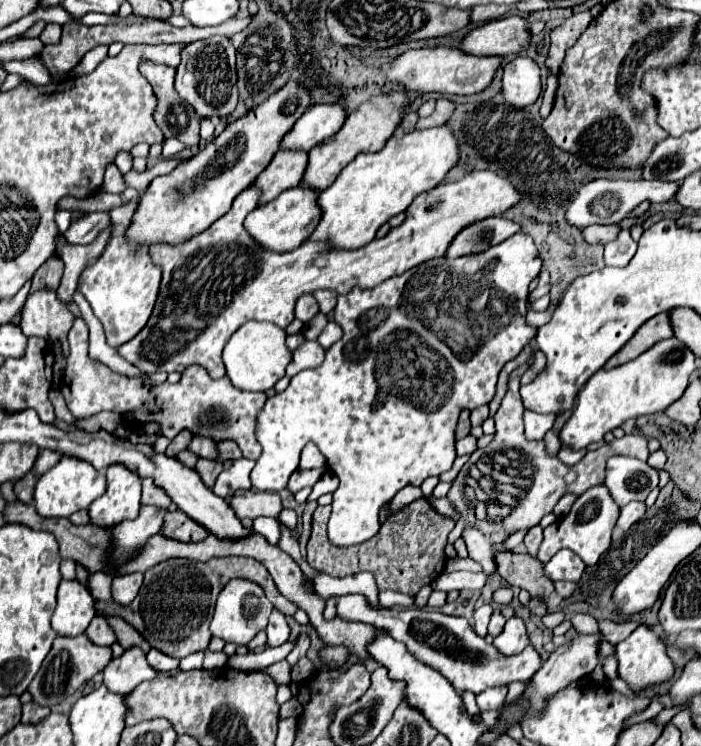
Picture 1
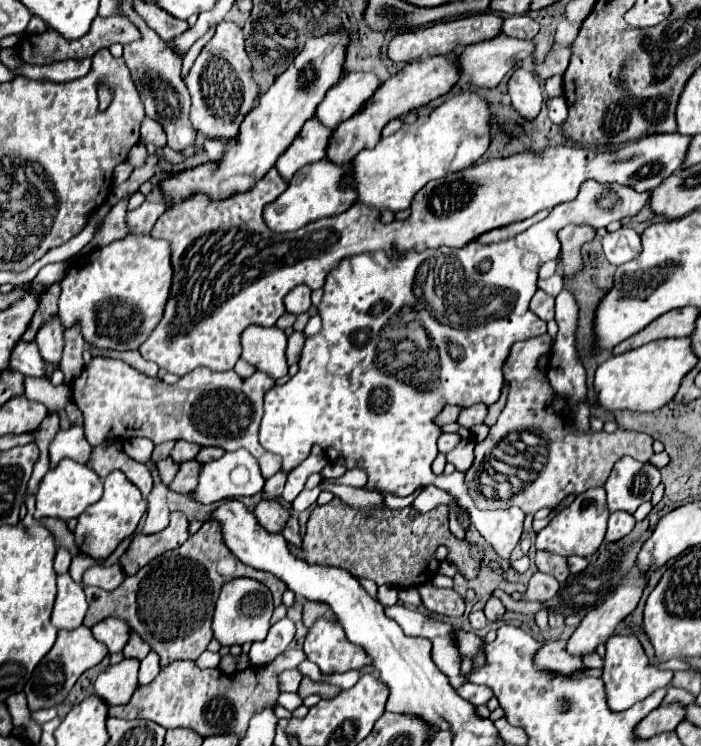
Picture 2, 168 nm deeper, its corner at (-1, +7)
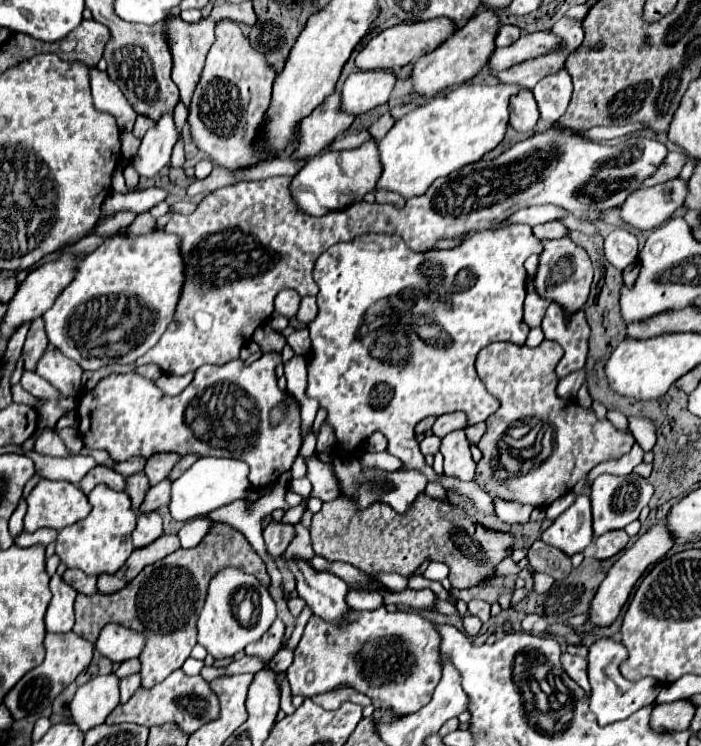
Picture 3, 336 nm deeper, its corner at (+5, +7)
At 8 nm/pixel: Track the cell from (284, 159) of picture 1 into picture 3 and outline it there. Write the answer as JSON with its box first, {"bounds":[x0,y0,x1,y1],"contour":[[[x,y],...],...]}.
{"bounds":[296,87,354,159],"contour":[[[336,87],[336,91],[324,103],[320,103],[318,109],[300,121],[300,139],[296,147],[296,155],[300,159],[322,153],[334,141],[334,137],[350,129],[354,115],[342,111],[340,105],[340,87]]]}

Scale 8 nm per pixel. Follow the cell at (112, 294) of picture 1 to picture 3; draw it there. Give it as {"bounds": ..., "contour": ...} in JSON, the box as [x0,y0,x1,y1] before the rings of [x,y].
{"bounds":[42,231,184,371],"contour":[[[166,231],[146,235],[114,235],[90,253],[74,281],[42,315],[48,341],[84,371],[104,365],[132,365],[158,343],[170,325],[184,285],[180,237]]]}

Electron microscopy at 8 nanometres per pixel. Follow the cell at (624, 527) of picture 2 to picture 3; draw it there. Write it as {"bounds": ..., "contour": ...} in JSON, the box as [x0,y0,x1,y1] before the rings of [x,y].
{"bounds":[596,531,628,561],"contour":[[[614,531],[614,533],[604,533],[602,537],[598,537],[596,541],[596,559],[598,561],[606,561],[610,557],[614,557],[616,553],[620,553],[628,543],[628,535],[626,531]]]}

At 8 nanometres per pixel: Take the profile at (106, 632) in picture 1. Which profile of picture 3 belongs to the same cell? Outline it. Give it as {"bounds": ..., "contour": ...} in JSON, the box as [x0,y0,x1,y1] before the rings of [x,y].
{"bounds":[96,623,146,663],"contour":[[[116,623],[106,625],[96,641],[96,649],[112,663],[122,663],[122,661],[140,657],[144,645],[146,645],[144,633],[138,633],[134,629],[128,629]]]}

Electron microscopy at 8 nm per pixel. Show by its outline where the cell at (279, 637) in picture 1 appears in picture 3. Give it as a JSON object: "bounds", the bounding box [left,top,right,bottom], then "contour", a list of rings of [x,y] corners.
{"bounds":[244,619,284,663],"contour":[[[276,619],[270,629],[254,643],[250,643],[244,651],[246,655],[256,655],[260,659],[264,659],[266,663],[270,663],[270,659],[280,651],[280,641],[284,637],[284,623],[280,619]]]}

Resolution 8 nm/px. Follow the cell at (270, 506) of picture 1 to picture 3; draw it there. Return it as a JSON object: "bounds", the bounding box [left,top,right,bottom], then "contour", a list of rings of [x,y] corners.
{"bounds":[264,521,296,559],"contour":[[[270,521],[268,527],[264,529],[264,541],[266,541],[268,553],[274,559],[280,559],[284,555],[284,551],[288,549],[290,541],[294,539],[294,535],[296,535],[296,531],[292,525],[282,525],[282,523]]]}

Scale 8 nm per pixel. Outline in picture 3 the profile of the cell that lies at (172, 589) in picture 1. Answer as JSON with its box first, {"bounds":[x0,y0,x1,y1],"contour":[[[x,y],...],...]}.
{"bounds":[74,523,270,687],"contour":[[[216,523],[212,531],[202,539],[194,549],[178,549],[164,561],[148,565],[128,587],[114,595],[78,595],[74,603],[74,633],[90,643],[96,643],[102,627],[106,623],[118,623],[140,633],[146,633],[146,649],[140,655],[140,675],[142,687],[154,687],[164,681],[172,671],[180,669],[190,657],[192,647],[196,645],[196,619],[202,611],[202,601],[210,577],[224,567],[240,567],[246,573],[258,577],[266,587],[270,577],[266,573],[264,561],[254,553],[246,537],[226,523]]]}

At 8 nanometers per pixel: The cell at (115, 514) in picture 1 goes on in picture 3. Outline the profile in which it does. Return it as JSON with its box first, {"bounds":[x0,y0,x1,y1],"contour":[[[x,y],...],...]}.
{"bounds":[56,485,136,577],"contour":[[[98,485],[88,495],[92,511],[86,519],[58,531],[56,539],[56,555],[70,569],[80,569],[86,575],[100,577],[104,573],[114,575],[134,551],[132,547],[132,531],[136,525],[136,513],[132,511],[130,497],[124,491],[112,491],[106,485]]]}

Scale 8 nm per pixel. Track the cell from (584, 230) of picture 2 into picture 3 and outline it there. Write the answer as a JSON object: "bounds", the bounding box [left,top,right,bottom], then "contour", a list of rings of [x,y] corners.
{"bounds":[534,237,592,321],"contour":[[[570,237],[542,241],[542,245],[544,245],[544,251],[540,255],[538,271],[534,277],[536,293],[540,297],[560,305],[564,309],[564,315],[568,321],[570,315],[580,311],[584,307],[584,303],[588,301],[590,285],[592,285],[592,263],[588,259],[588,253],[580,245],[576,245]]]}

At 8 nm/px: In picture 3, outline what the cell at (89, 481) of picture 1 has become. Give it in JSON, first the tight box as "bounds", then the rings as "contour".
{"bounds":[24,479,90,533],"contour":[[[40,479],[32,493],[26,497],[28,511],[24,517],[24,531],[34,533],[42,527],[56,531],[78,523],[90,513],[88,497],[78,485],[68,481]]]}

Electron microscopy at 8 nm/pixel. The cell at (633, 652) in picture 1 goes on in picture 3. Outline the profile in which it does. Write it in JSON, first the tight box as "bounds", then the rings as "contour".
{"bounds":[588,639,662,727],"contour":[[[596,639],[590,645],[590,651],[588,651],[588,677],[592,685],[590,709],[594,711],[594,715],[598,717],[598,725],[602,727],[628,719],[640,707],[650,705],[656,699],[658,691],[662,689],[658,683],[652,681],[652,677],[644,677],[642,681],[636,681],[636,683],[622,679],[618,673],[618,665],[624,659],[626,659],[626,647],[614,639]]]}

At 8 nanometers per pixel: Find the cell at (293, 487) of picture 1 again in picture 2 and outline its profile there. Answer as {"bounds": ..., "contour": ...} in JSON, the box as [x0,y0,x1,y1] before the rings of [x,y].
{"bounds":[321,468,367,488],"contour":[[[360,468],[348,470],[343,476],[337,479],[325,479],[322,478],[321,482],[333,483],[338,485],[352,486],[356,488],[362,488],[367,481],[366,472]]]}

